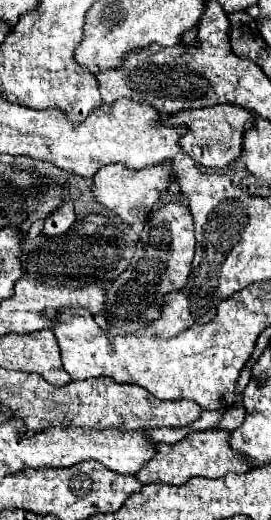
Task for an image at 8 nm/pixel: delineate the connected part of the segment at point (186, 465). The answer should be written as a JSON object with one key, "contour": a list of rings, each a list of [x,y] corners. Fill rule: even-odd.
{"contour":[[[205,430],[205,432],[193,432],[185,440],[177,444],[157,444],[157,454],[151,458],[143,468],[137,472],[137,478],[141,484],[147,482],[167,482],[167,484],[185,484],[191,476],[203,476],[203,478],[221,478],[229,472],[243,474],[251,470],[251,464],[247,462],[247,456],[233,450],[229,444],[229,432],[225,430]]]}

